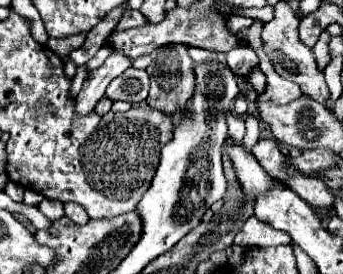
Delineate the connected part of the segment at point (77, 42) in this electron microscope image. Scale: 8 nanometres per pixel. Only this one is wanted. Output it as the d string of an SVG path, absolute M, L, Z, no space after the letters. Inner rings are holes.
M80 32L80 34L68 36L68 38L50 38L46 42L46 46L50 46L58 56L68 56L72 50L76 50L84 44L86 36L88 36L88 32Z

